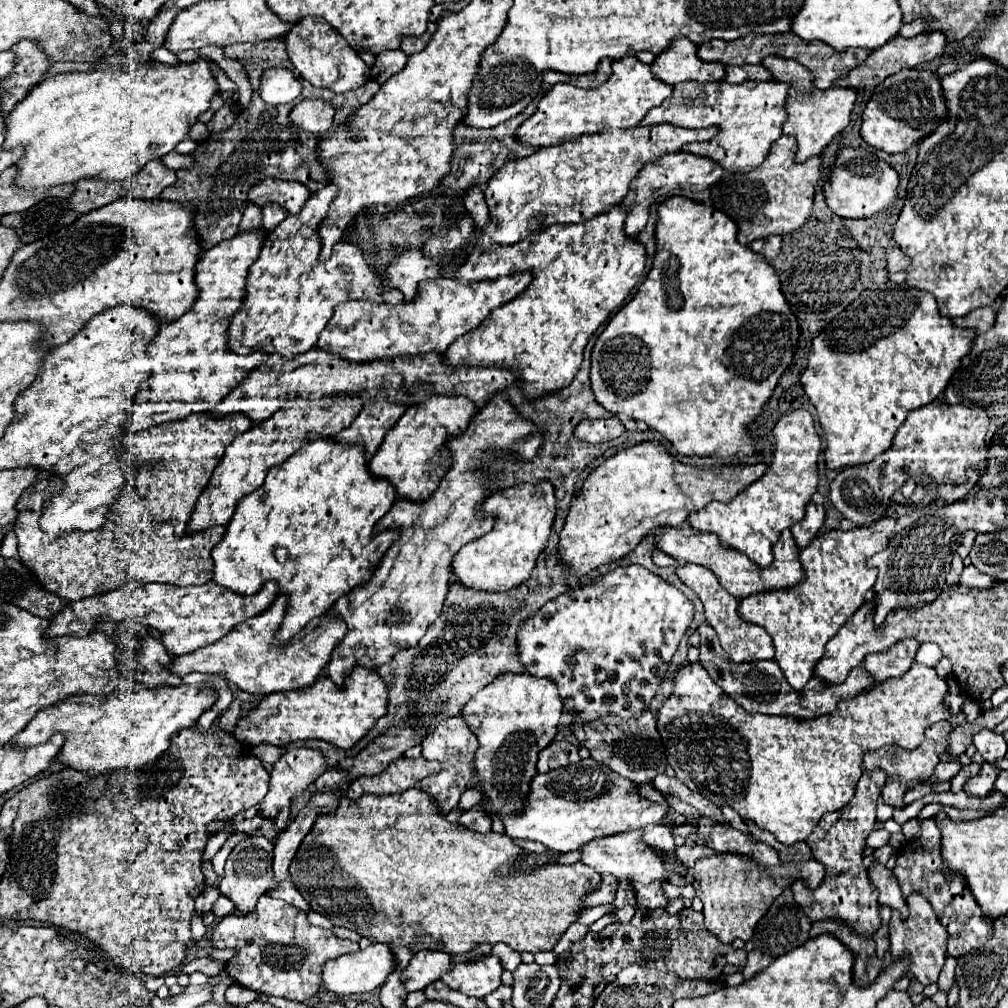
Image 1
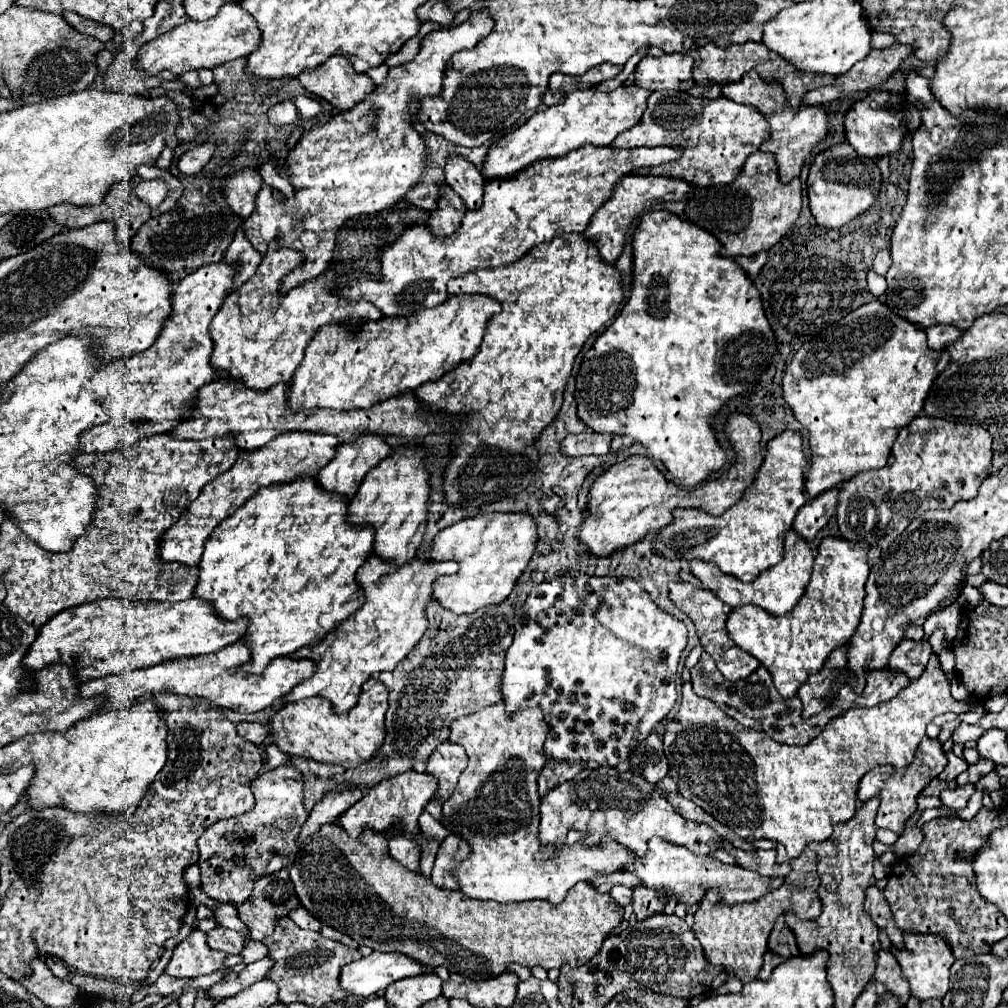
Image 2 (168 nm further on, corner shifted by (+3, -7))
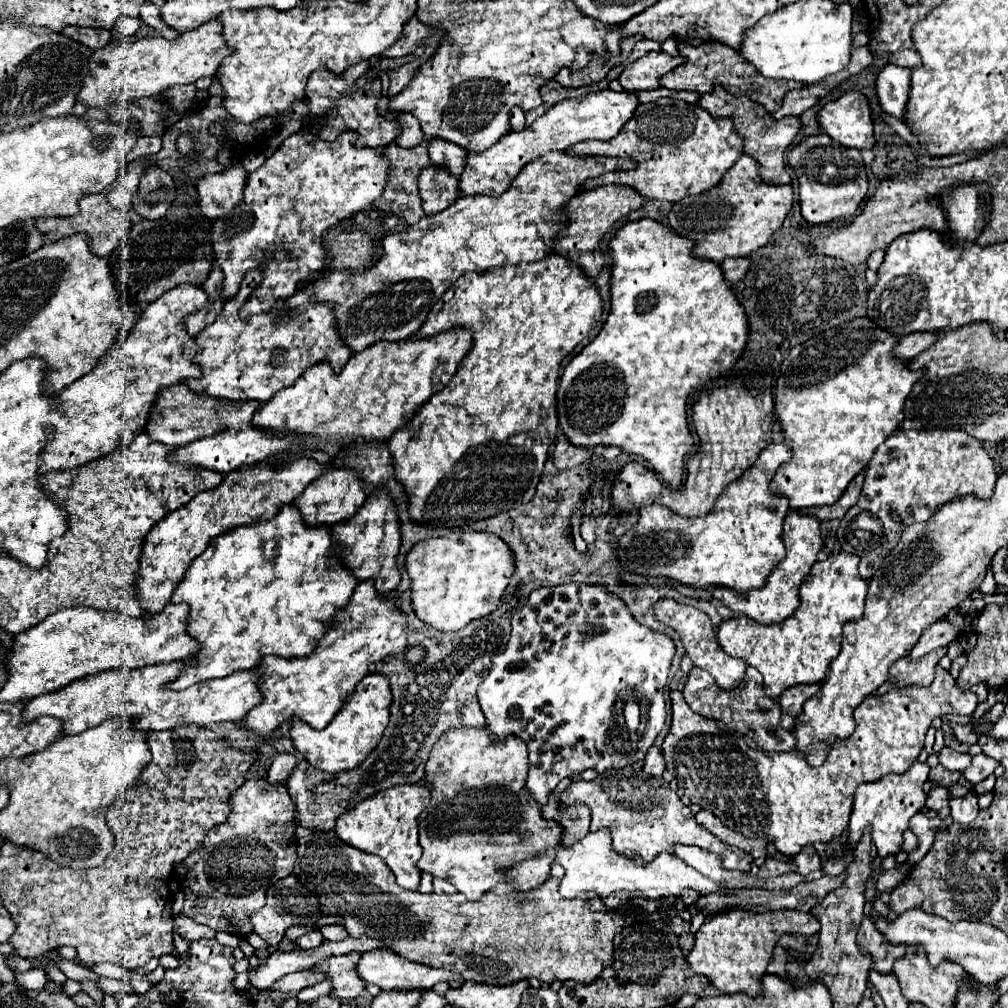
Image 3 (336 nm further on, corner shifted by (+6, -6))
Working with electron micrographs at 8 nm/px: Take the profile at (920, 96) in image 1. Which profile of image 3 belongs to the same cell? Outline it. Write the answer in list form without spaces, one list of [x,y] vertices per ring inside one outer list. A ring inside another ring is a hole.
[[[847,92],[827,102],[817,114],[819,128],[841,146],[869,150],[875,146],[873,120],[867,98],[861,92]]]

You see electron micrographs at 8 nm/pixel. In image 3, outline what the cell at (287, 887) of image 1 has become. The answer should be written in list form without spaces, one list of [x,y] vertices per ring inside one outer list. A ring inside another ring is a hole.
[[[313,930],[313,932],[307,932],[305,936],[297,938],[297,940],[295,940],[295,948],[297,948],[297,950],[317,948],[321,942],[323,942],[323,936],[321,936],[321,932],[319,932],[319,930]]]

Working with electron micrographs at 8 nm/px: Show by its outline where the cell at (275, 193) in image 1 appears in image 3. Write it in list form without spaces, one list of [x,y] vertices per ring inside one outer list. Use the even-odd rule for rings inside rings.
[[[241,164],[225,168],[219,174],[205,174],[195,182],[201,216],[215,220],[225,218],[235,206],[241,204],[247,170]]]

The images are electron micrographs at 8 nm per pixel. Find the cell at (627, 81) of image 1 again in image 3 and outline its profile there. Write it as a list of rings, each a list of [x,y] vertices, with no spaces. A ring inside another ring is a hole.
[[[599,90],[591,92],[581,98],[569,98],[559,104],[555,104],[549,112],[539,116],[531,126],[527,126],[521,132],[509,132],[493,144],[493,148],[487,148],[485,152],[469,152],[467,162],[459,180],[459,192],[461,196],[499,196],[509,188],[513,178],[521,172],[521,168],[541,158],[547,152],[565,150],[573,146],[575,142],[583,140],[609,140],[617,136],[621,126],[633,116],[633,110],[637,108],[637,96],[629,92],[613,92],[613,90]]]

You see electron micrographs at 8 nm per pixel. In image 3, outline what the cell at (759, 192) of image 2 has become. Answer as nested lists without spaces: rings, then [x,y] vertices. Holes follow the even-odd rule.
[[[743,154],[715,188],[675,202],[667,214],[667,226],[675,234],[695,242],[693,256],[719,264],[727,256],[749,256],[753,250],[765,246],[773,232],[781,228],[785,216],[791,210],[791,204],[791,184],[765,184],[759,176],[759,164],[751,156]]]

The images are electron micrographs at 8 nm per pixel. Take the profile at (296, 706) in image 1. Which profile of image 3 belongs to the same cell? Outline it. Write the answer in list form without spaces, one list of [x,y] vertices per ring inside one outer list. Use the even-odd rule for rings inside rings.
[[[369,674],[361,680],[361,684],[357,684],[353,696],[345,700],[345,708],[341,708],[341,712],[337,712],[337,716],[323,730],[313,730],[309,724],[295,718],[291,724],[291,740],[297,752],[301,752],[305,760],[319,770],[333,774],[343,770],[353,770],[379,744],[389,724],[391,700],[393,696],[391,696],[389,680],[383,674]]]

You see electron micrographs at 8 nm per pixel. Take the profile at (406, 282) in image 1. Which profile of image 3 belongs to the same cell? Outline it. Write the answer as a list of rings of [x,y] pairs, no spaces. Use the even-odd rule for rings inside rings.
[[[549,152],[549,156],[541,156],[541,160],[529,162],[517,174],[517,180],[513,180],[509,190],[505,190],[501,196],[457,198],[447,210],[425,216],[407,230],[387,236],[381,244],[381,256],[373,268],[363,272],[327,272],[309,282],[305,288],[297,290],[289,300],[277,300],[275,308],[281,310],[281,314],[285,316],[293,316],[293,310],[305,306],[307,302],[331,302],[337,318],[335,328],[351,354],[357,354],[377,342],[405,340],[423,324],[433,302],[439,300],[443,292],[447,292],[459,280],[459,276],[485,274],[507,264],[517,266],[521,262],[541,260],[553,246],[557,232],[565,226],[565,214],[561,212],[561,208],[577,194],[581,184],[609,170],[627,170],[631,166],[635,166],[635,162],[627,158],[573,158],[565,152]]]

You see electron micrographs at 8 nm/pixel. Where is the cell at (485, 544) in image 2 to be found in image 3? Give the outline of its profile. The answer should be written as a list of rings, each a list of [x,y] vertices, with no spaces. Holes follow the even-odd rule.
[[[451,532],[445,538],[415,544],[405,558],[405,568],[411,578],[411,604],[417,618],[435,630],[455,632],[499,606],[515,564],[509,546],[495,534]]]

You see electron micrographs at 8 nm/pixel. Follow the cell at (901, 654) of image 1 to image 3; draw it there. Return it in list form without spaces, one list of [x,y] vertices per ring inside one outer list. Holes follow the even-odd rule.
[[[939,620],[921,634],[921,638],[913,646],[909,658],[917,660],[917,658],[921,658],[921,656],[925,656],[937,648],[943,648],[943,646],[951,644],[959,634],[961,634],[961,630],[957,626],[953,626],[949,620]]]

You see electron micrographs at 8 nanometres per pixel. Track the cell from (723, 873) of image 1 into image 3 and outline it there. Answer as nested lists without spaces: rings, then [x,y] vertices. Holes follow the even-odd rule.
[[[733,908],[729,912],[707,918],[701,930],[695,934],[695,944],[687,962],[693,972],[703,974],[709,982],[723,994],[749,994],[757,998],[761,988],[761,978],[767,974],[767,964],[773,960],[773,950],[783,934],[801,934],[805,938],[819,932],[817,918],[811,912],[799,910],[767,910],[767,912],[747,912]]]

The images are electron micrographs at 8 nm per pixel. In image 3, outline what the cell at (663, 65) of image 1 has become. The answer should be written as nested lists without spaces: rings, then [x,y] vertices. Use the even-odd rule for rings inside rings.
[[[647,52],[633,64],[625,66],[621,76],[617,78],[625,92],[635,90],[653,90],[659,88],[659,80],[663,74],[681,66],[683,56],[669,56],[665,52]]]

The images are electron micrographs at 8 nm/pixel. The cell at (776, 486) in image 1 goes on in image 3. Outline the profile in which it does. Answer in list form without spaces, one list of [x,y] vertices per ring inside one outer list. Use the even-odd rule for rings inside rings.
[[[771,442],[757,458],[757,462],[745,470],[745,474],[729,484],[713,506],[713,514],[705,514],[699,518],[683,518],[671,512],[661,504],[651,504],[639,508],[637,524],[619,538],[617,544],[617,560],[621,568],[629,574],[651,576],[651,578],[671,578],[677,584],[693,586],[693,588],[709,588],[709,586],[725,586],[737,592],[747,592],[761,588],[767,576],[773,572],[777,562],[785,556],[785,546],[781,540],[783,518],[789,512],[789,500],[773,496],[769,484],[775,476],[775,470],[791,460],[791,448],[785,442]]]

